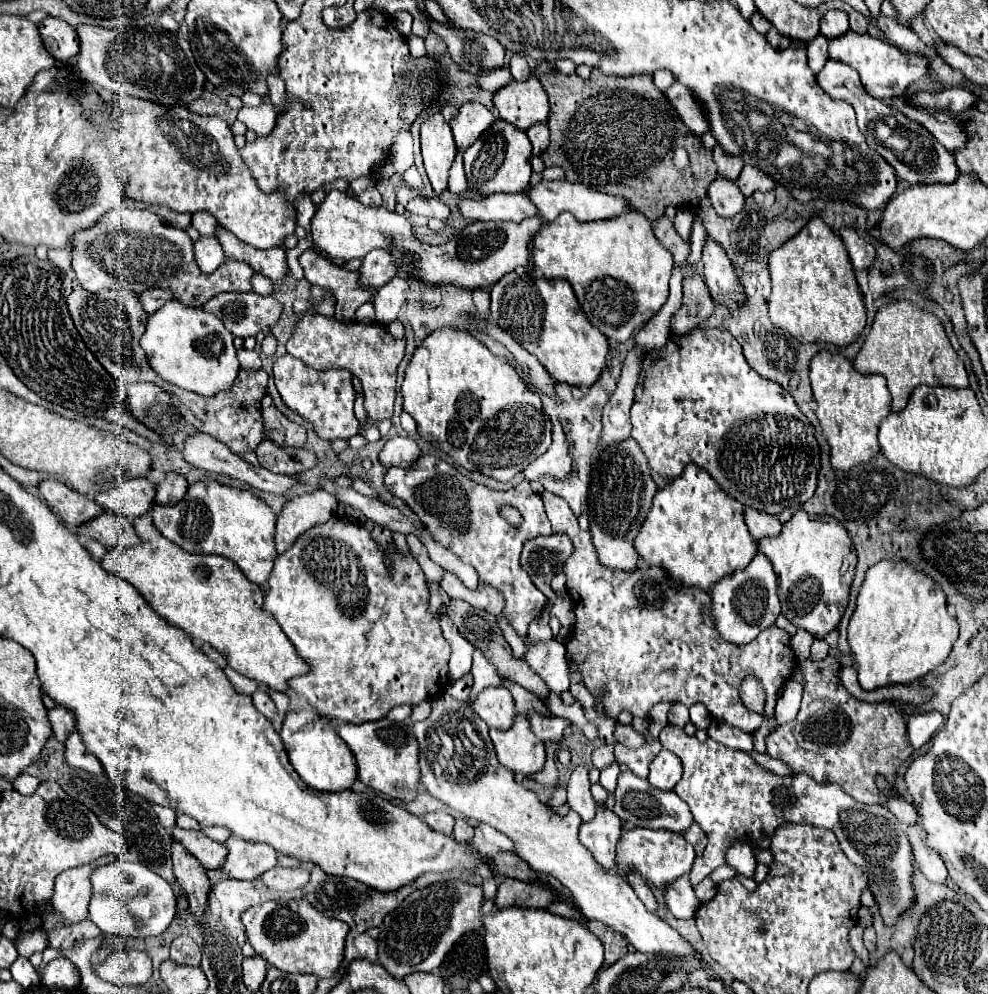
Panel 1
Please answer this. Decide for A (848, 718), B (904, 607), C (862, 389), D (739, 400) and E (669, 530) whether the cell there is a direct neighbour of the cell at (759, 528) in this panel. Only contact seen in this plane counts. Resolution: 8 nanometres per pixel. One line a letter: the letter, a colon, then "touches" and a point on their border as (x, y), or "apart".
A: apart
B: apart
C: apart
D: touches (761, 510)
E: touches (747, 526)

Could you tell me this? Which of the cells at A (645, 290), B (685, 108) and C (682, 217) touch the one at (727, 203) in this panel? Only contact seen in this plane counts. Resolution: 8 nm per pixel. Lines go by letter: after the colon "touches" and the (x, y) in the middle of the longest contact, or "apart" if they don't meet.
A: apart
B: apart
C: apart

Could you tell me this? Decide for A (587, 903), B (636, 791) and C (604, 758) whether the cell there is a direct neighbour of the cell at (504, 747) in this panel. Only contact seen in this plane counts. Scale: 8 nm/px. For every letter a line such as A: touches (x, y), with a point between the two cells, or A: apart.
A: touches (497, 757)
B: apart
C: apart

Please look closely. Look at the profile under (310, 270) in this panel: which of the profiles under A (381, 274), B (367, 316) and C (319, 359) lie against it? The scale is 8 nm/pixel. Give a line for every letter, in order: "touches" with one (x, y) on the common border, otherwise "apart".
A: touches (361, 285)
B: touches (359, 307)
C: touches (342, 323)

